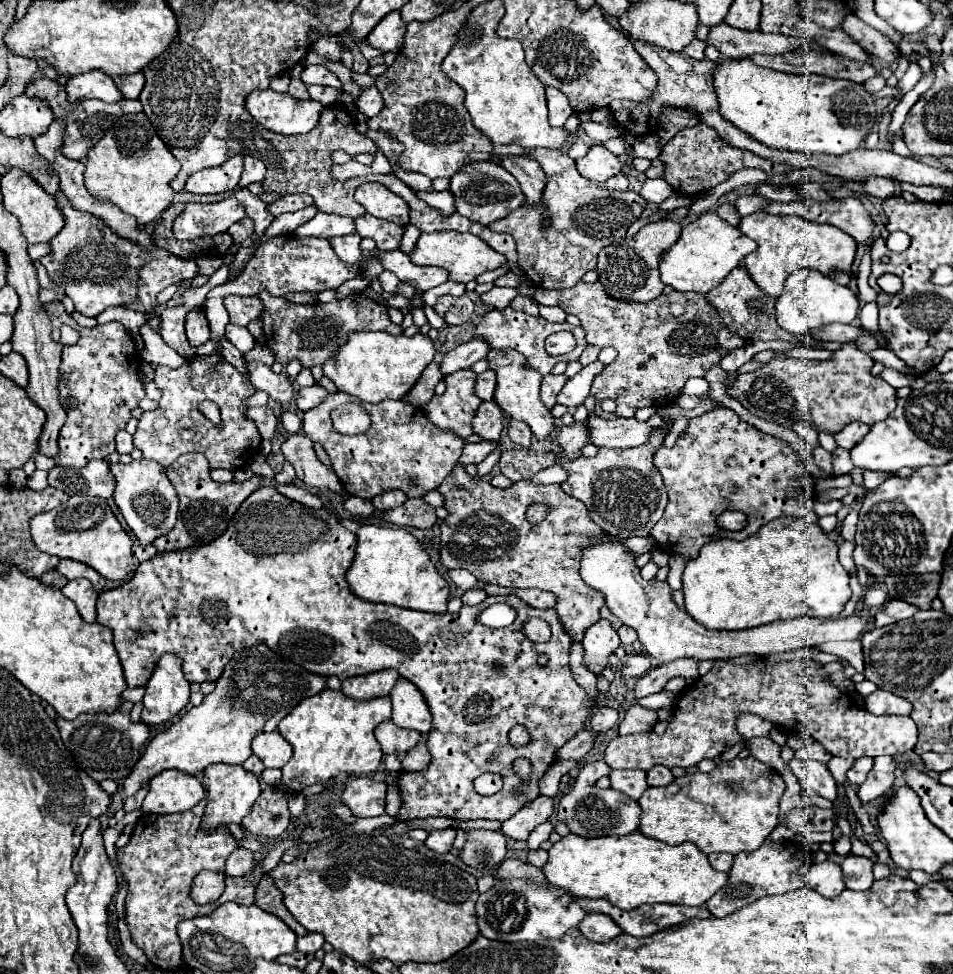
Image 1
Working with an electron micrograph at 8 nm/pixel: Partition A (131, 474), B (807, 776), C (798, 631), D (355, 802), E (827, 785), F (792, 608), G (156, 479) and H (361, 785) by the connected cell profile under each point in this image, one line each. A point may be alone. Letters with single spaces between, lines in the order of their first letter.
A G
B E
C
D H
F

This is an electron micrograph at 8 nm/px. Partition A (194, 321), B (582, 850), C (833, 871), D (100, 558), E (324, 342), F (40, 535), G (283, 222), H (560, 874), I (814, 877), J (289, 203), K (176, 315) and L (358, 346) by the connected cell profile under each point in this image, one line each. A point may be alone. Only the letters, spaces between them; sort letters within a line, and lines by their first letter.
A
B H
C I
D F
E
G
J
K
L

